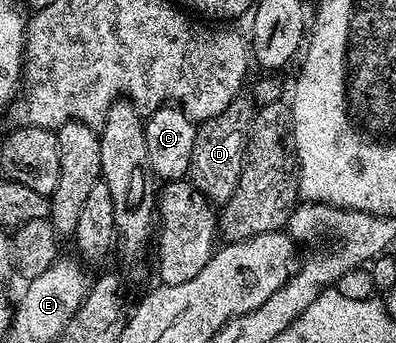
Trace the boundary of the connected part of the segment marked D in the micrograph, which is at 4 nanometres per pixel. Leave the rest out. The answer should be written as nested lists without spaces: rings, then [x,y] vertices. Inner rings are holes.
[[[247,94],[235,96],[230,106],[222,110],[222,114],[203,121],[196,129],[194,154],[190,158],[187,179],[193,188],[203,192],[216,206],[223,206],[230,199],[242,174],[244,153],[248,150],[248,137],[252,131],[252,120],[256,116],[257,109],[253,97],[248,96]]]

